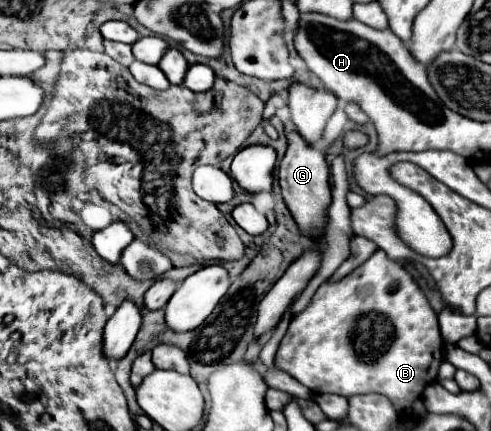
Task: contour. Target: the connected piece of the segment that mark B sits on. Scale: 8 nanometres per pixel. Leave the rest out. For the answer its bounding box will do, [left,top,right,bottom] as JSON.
[276,251,444,415]

